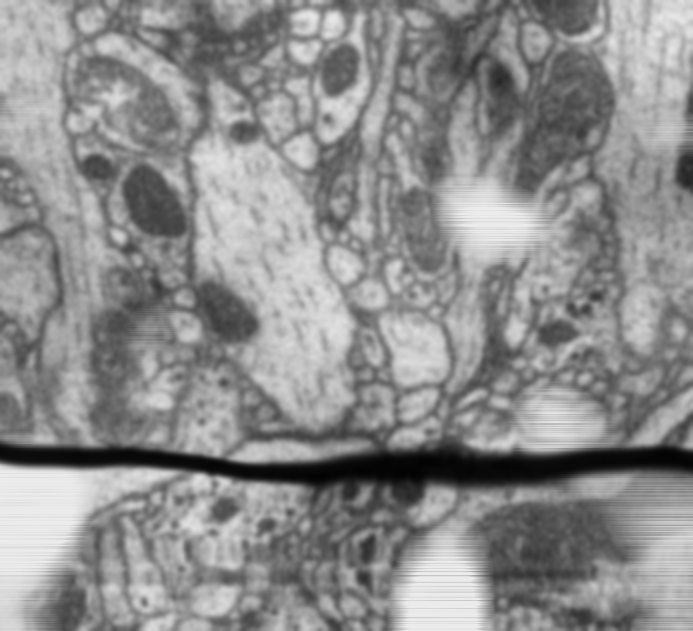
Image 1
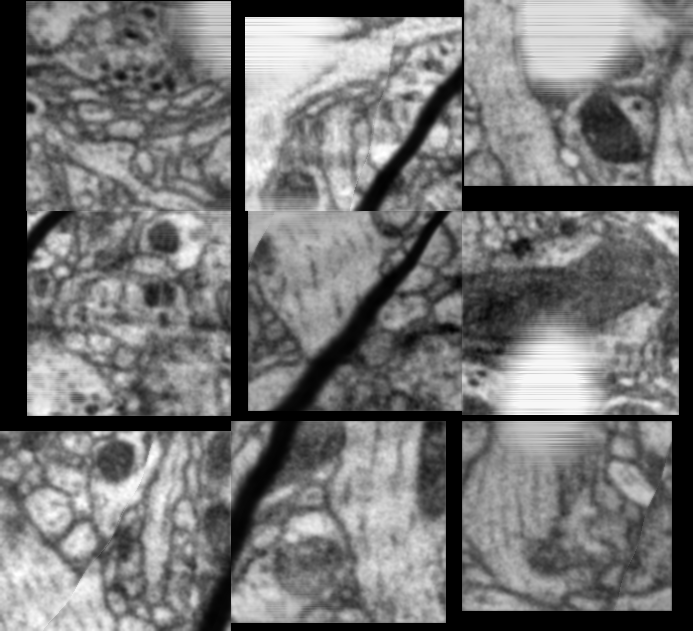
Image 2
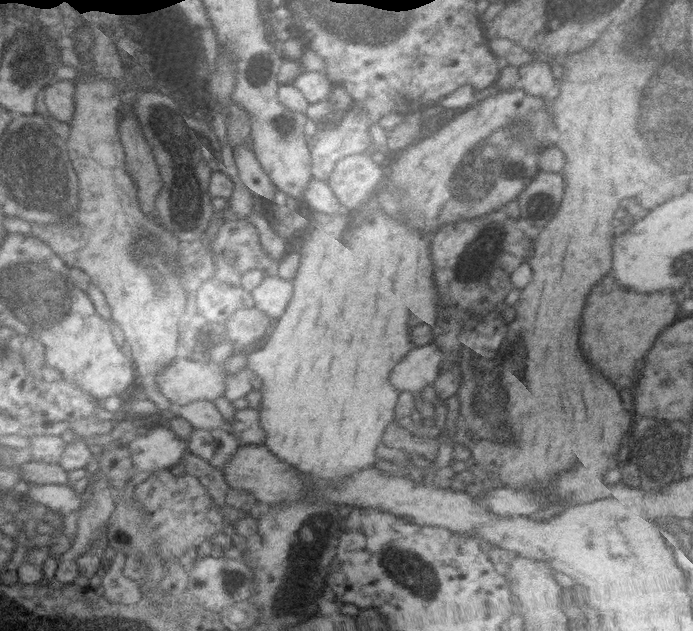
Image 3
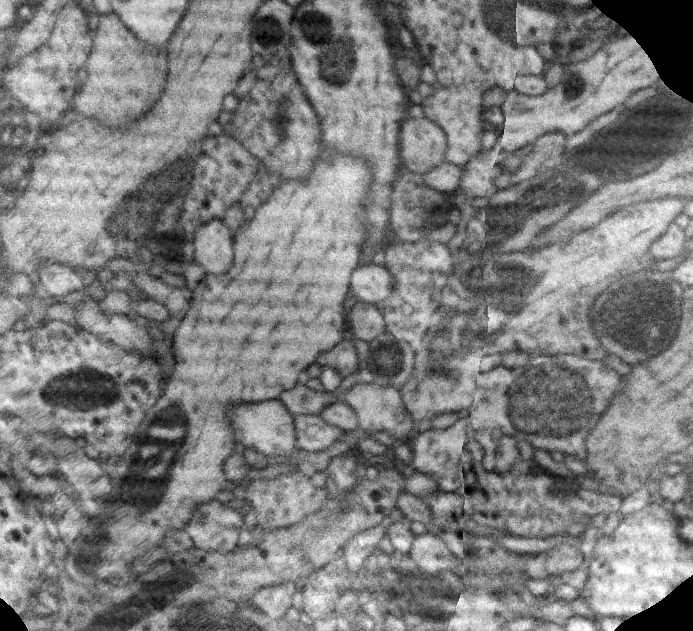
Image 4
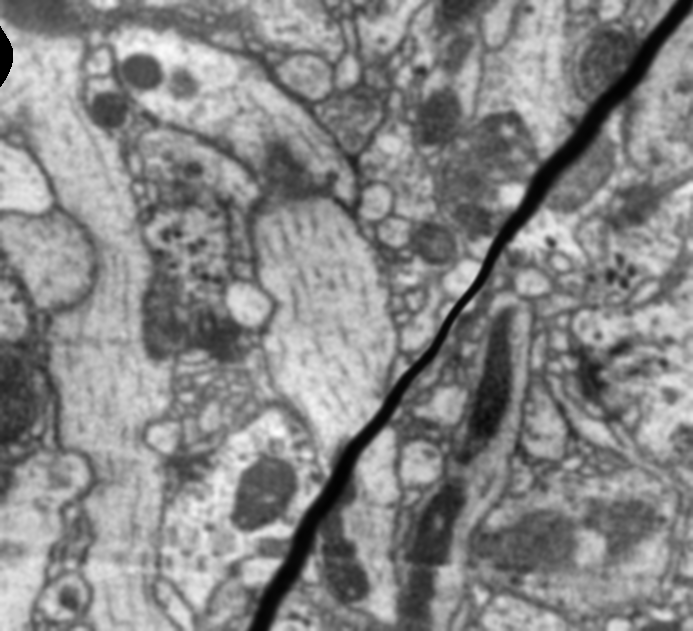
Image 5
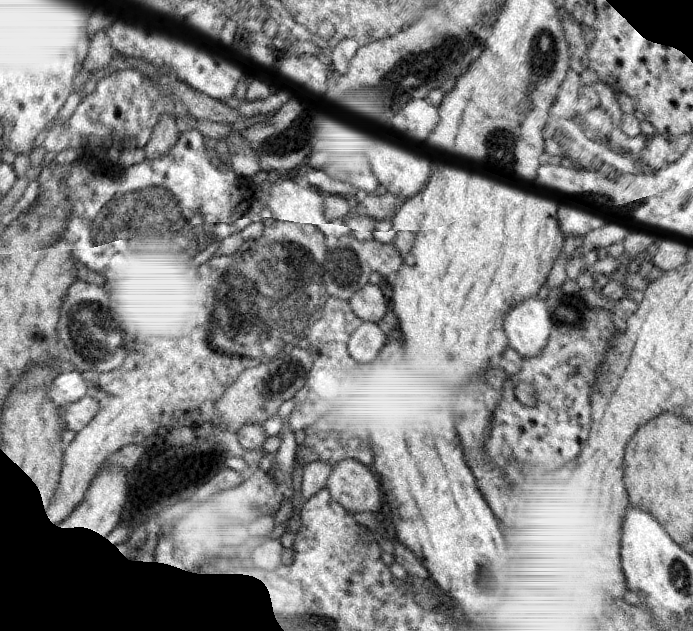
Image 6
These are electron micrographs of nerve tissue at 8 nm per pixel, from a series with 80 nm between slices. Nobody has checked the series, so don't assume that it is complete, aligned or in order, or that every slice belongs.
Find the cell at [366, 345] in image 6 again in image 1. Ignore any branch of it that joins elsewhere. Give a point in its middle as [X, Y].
[346, 266]

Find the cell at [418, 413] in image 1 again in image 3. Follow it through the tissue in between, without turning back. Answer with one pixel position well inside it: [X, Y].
[204, 415]

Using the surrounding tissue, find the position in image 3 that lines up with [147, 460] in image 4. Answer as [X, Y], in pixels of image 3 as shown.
[309, 575]

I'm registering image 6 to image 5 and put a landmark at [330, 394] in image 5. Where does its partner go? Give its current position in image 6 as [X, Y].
[518, 204]

